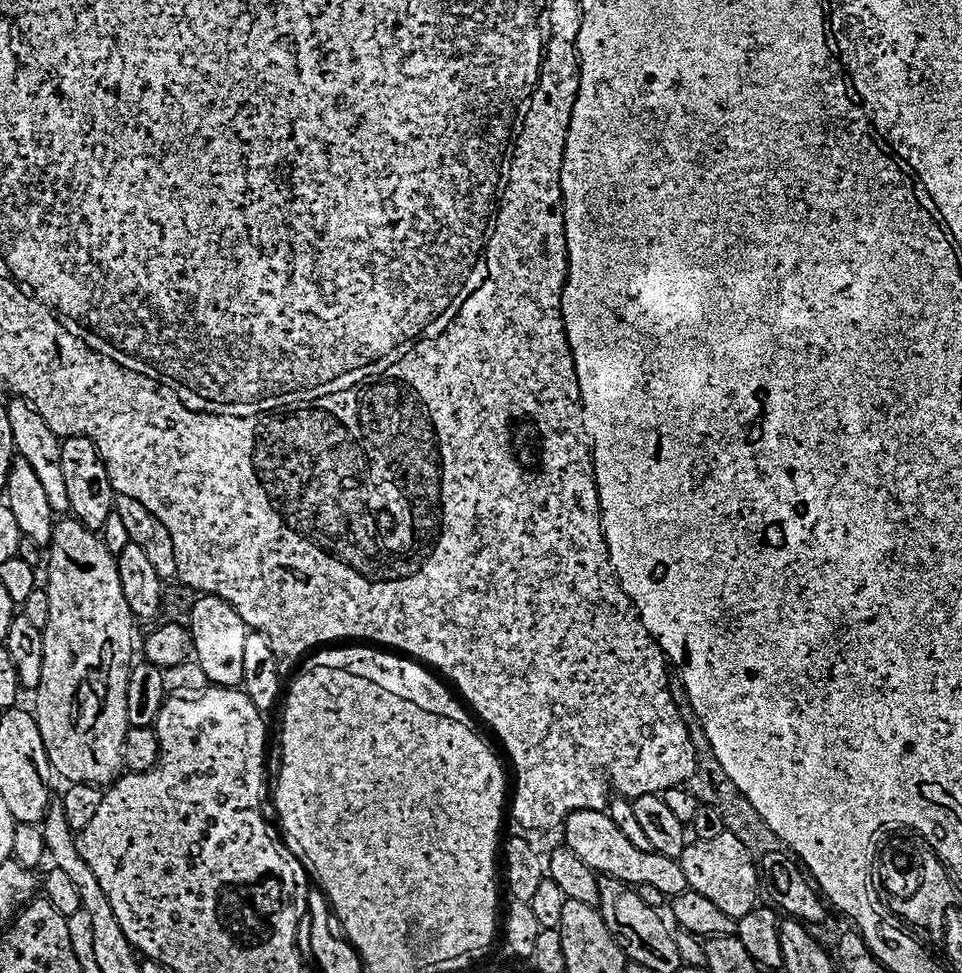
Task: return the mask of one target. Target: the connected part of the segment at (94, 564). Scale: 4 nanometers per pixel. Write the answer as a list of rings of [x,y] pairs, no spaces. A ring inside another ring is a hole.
[[[60,518],[55,521],[52,530],[52,541],[46,545],[46,564],[48,560],[48,584],[46,591],[50,598],[50,622],[46,622],[43,628],[44,653],[42,654],[42,678],[40,685],[34,690],[36,696],[36,708],[34,715],[38,722],[38,730],[42,734],[42,742],[46,746],[48,760],[52,763],[53,773],[57,777],[65,776],[65,781],[79,782],[82,784],[95,784],[97,786],[108,786],[121,775],[124,768],[124,739],[130,727],[126,718],[126,686],[128,685],[128,674],[132,657],[132,624],[134,617],[130,606],[126,606],[126,598],[122,594],[122,582],[118,578],[118,566],[116,557],[106,550],[103,539],[93,529],[82,526],[74,518]]]

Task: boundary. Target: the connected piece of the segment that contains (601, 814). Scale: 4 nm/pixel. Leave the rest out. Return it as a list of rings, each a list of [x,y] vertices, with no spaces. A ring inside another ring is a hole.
[[[587,808],[571,812],[564,820],[563,832],[563,843],[566,847],[574,854],[578,854],[578,858],[582,858],[582,862],[586,862],[586,866],[590,866],[600,876],[612,876],[626,886],[638,884],[654,886],[662,890],[666,898],[689,891],[686,874],[682,874],[679,859],[663,856],[653,851],[638,850],[638,846],[634,846],[634,842],[630,842],[630,838],[626,838],[626,834],[618,830],[618,826],[614,826],[607,811]]]

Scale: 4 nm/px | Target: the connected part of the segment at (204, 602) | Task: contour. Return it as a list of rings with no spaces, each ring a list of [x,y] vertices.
[[[197,595],[193,604],[192,651],[197,664],[206,670],[209,685],[222,688],[240,688],[242,685],[242,653],[249,627],[243,618],[220,596]]]

